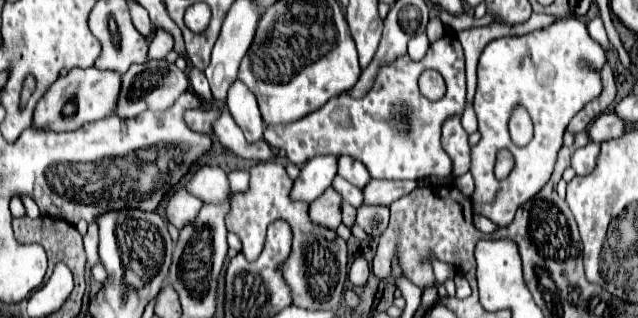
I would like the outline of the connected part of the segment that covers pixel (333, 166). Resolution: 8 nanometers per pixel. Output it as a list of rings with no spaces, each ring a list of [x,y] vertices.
[[[329,154],[311,158],[301,168],[301,176],[295,180],[291,198],[313,202],[333,184],[335,176],[337,176],[337,158]]]

